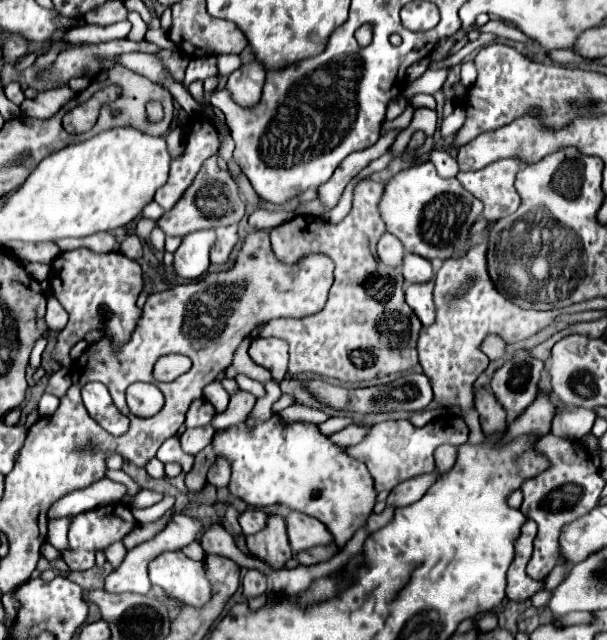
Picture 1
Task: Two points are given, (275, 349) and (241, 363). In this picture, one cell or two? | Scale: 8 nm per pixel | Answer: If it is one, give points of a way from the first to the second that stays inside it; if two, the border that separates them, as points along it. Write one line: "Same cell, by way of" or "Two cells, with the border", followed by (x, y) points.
Two cells, with the border (253, 336), (248, 354), (256, 364), (267, 368), (272, 373), (272, 379)

